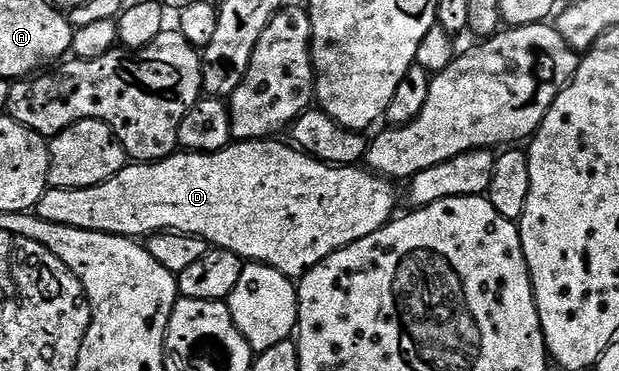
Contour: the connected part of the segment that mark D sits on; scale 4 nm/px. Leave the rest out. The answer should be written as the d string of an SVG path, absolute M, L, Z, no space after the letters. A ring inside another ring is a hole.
M276 138L266 140L242 140L233 142L227 148L217 152L185 152L177 151L165 160L158 160L154 164L132 162L125 166L116 176L111 176L106 182L89 188L53 188L49 187L42 194L42 198L36 203L35 215L40 216L46 222L54 222L71 228L81 228L91 232L105 232L111 236L126 236L129 238L147 238L153 232L185 232L202 237L209 246L216 250L235 252L241 260L253 264L268 264L271 268L277 268L282 275L289 278L299 278L308 272L318 262L322 262L330 254L338 249L350 246L362 238L377 232L383 228L389 220L393 219L396 208L396 192L391 183L385 177L377 176L371 171L360 166L337 166L335 164L323 164L313 156L308 156L295 146L287 143L279 144Z

